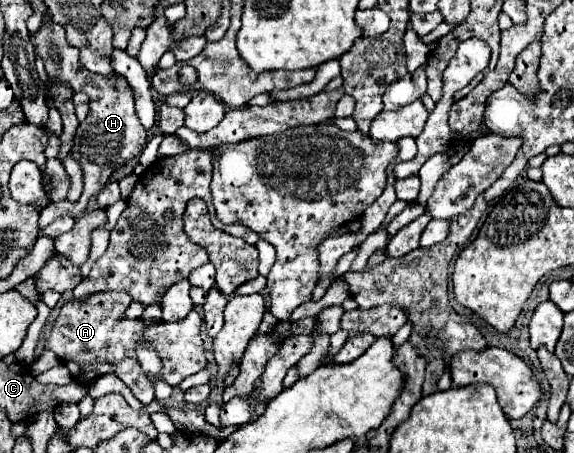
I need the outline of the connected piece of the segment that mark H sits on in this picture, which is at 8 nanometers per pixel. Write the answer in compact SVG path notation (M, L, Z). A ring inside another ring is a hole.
M51 17L47 21L43 21L39 31L33 35L33 45L35 45L35 53L43 59L45 69L53 81L61 81L61 83L69 85L73 91L81 91L81 93L89 95L89 117L77 127L75 145L71 149L71 157L75 161L79 161L79 165L83 169L85 189L83 189L77 203L73 203L73 201L49 203L41 211L41 217L39 217L39 229L43 229L49 223L53 223L57 217L63 217L63 215L69 215L73 219L79 219L81 215L85 215L89 199L105 187L105 183L109 181L113 171L123 167L133 157L139 157L139 153L145 147L145 129L143 129L141 121L137 119L133 93L131 93L127 79L121 75L103 77L103 75L91 73L89 69L85 69L79 61L77 47L71 47L65 41L65 29L61 25L53 23ZM49 43L57 43L57 47L61 49L61 63L59 65L55 65L49 55Z

